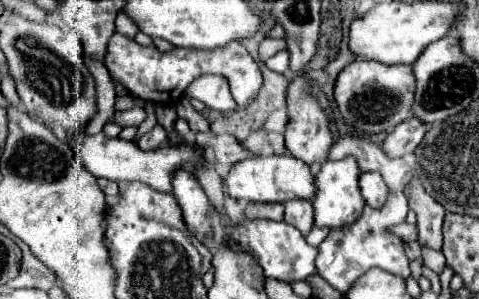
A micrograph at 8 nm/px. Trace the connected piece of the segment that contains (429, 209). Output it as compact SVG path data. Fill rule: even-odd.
M414 176L404 194L408 196L410 210L416 212L418 218L418 232L420 232L420 244L426 244L430 248L440 250L442 242L442 220L444 220L444 206L438 204L420 184L420 180Z

